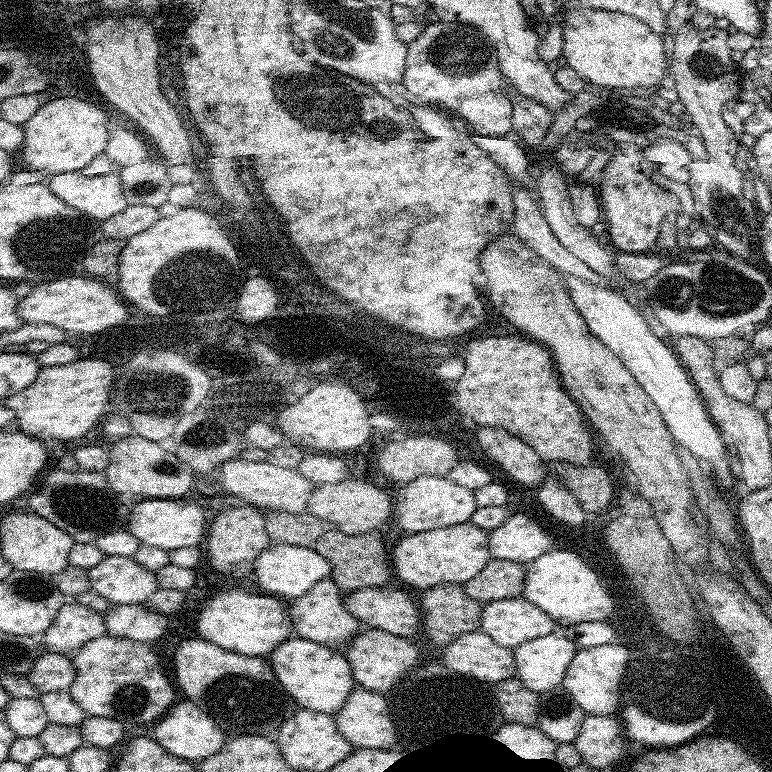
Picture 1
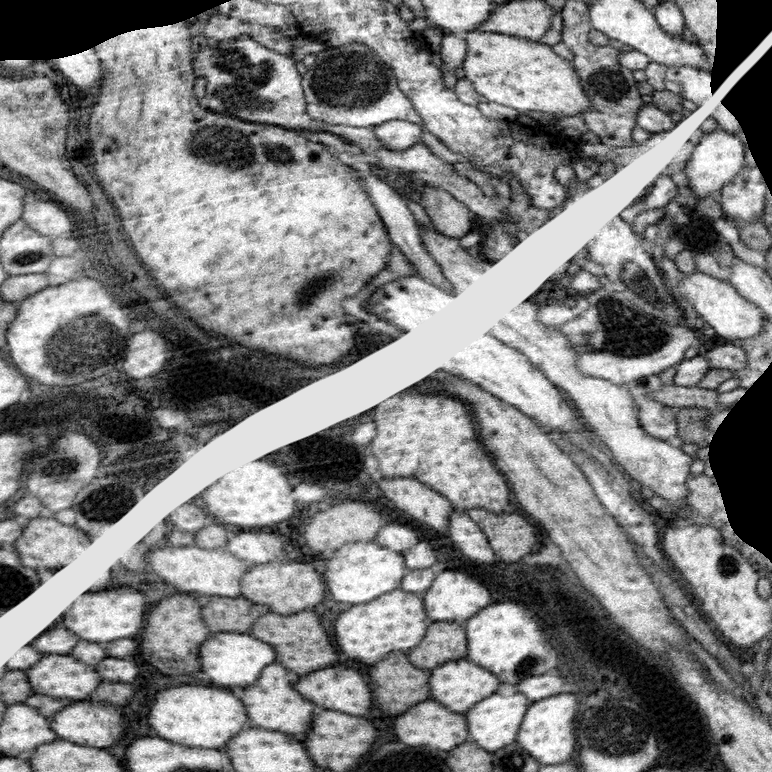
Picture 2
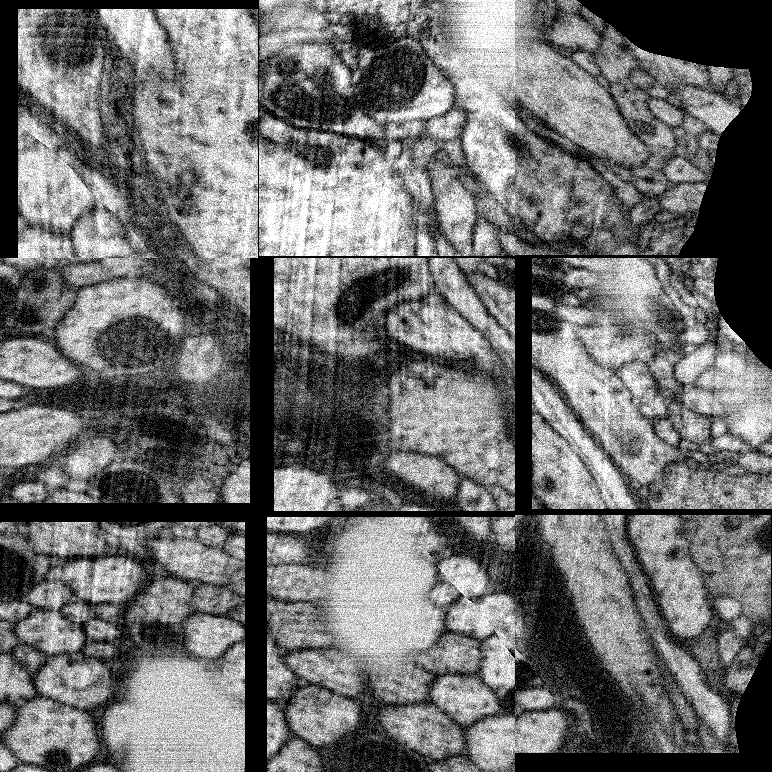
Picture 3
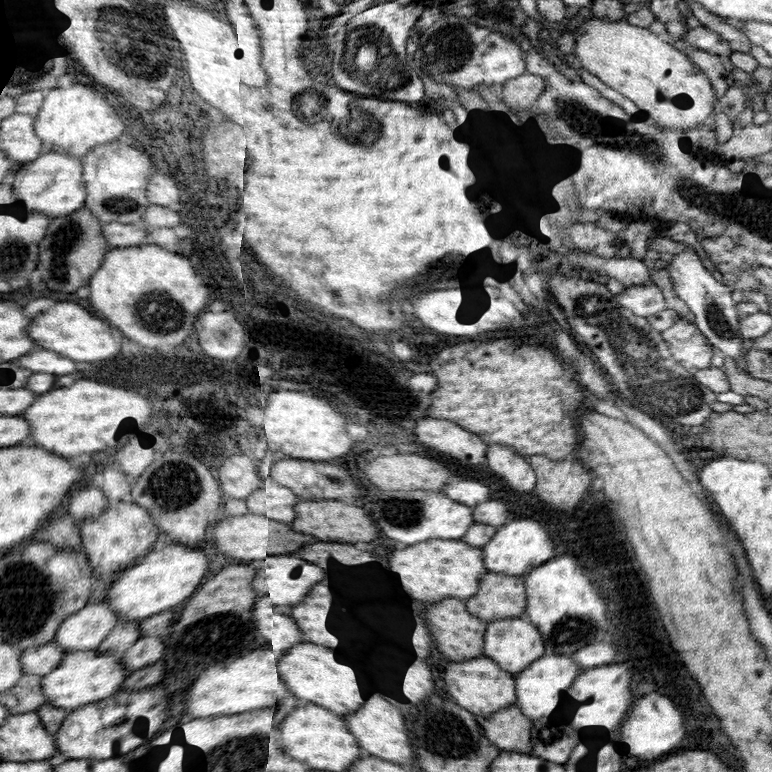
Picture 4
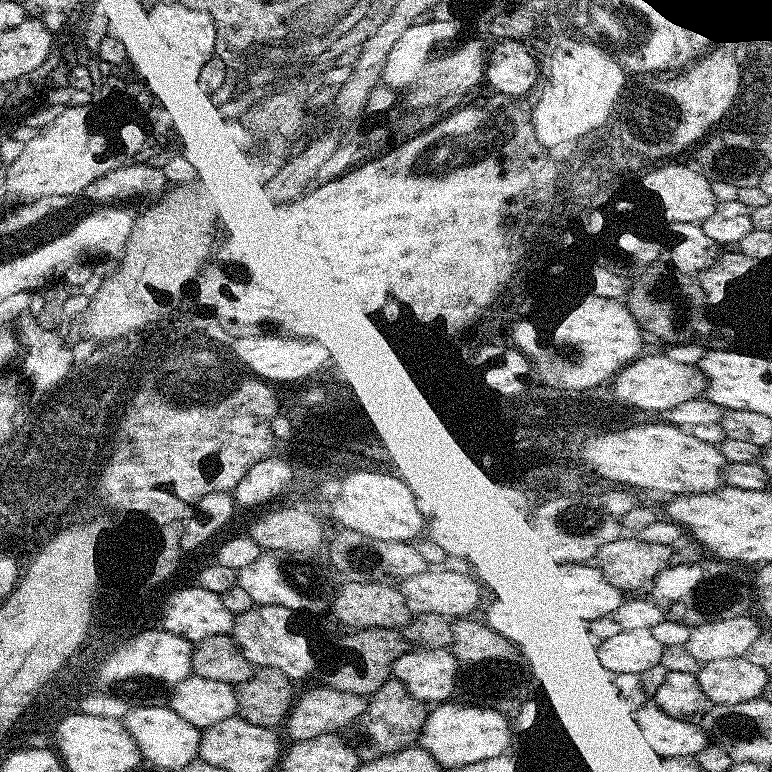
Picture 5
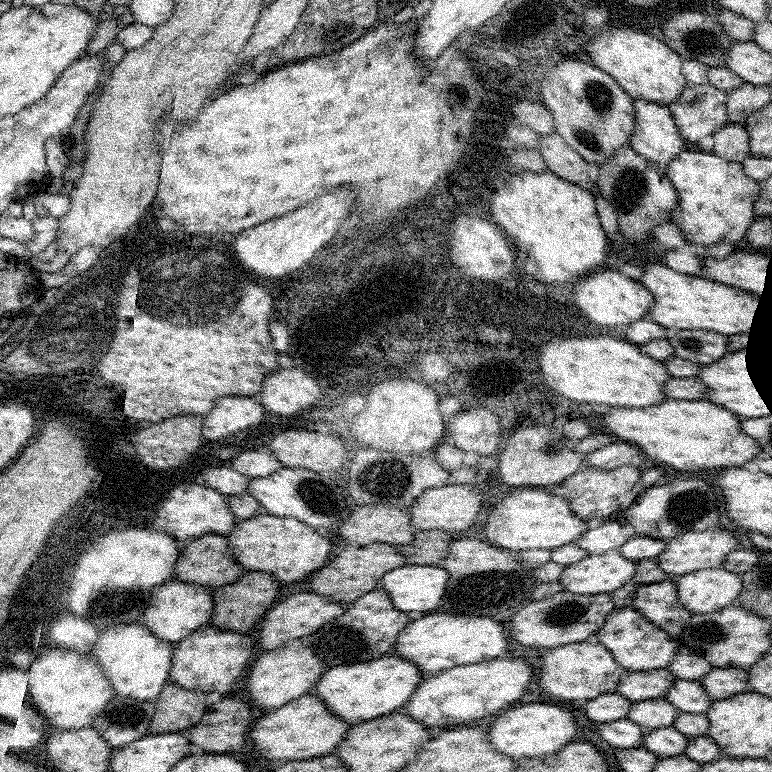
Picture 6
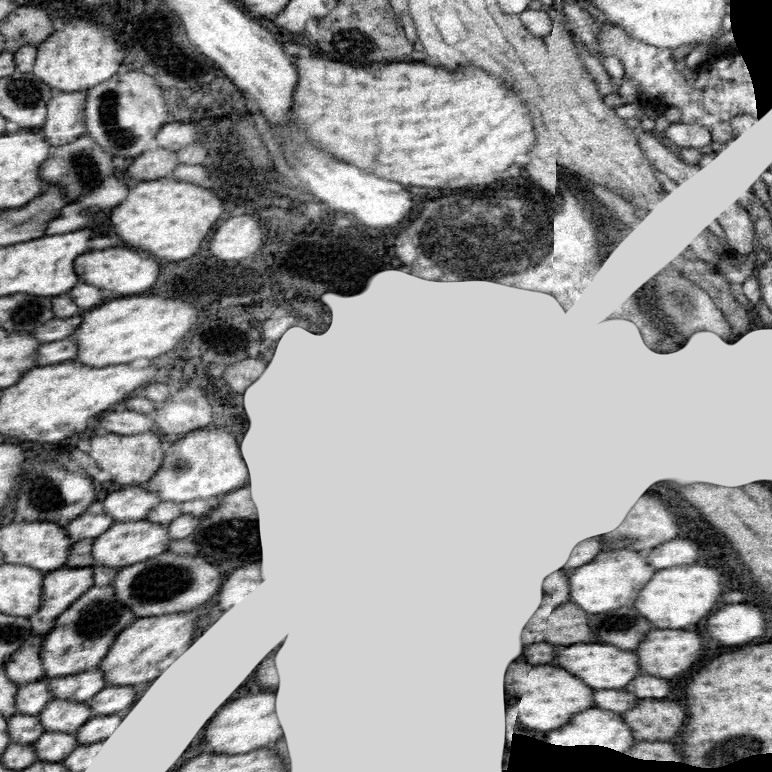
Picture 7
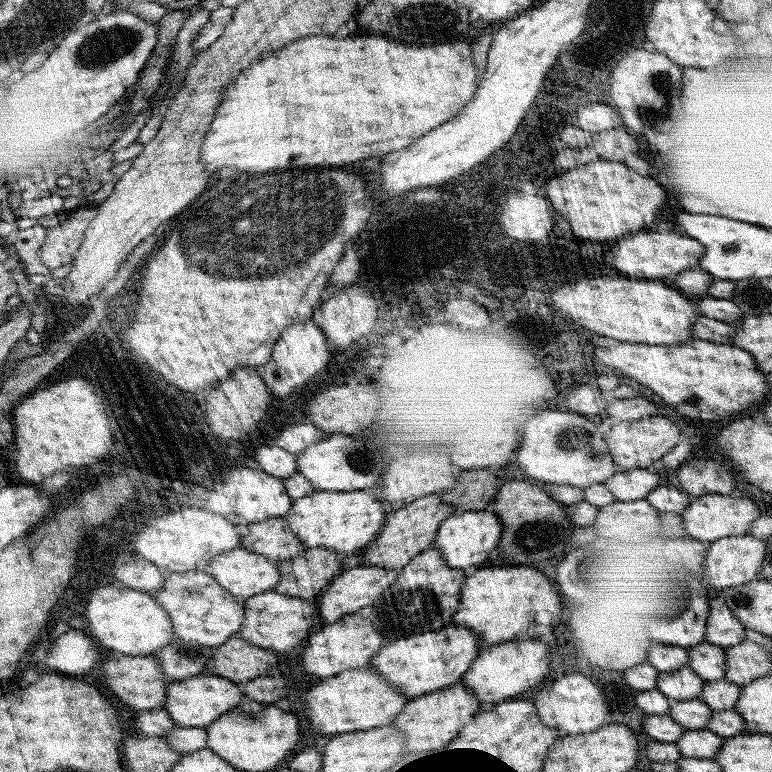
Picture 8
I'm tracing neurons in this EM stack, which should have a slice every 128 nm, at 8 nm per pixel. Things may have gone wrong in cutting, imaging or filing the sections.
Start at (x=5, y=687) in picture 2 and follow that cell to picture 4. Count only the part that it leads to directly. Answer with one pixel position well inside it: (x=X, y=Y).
(x=27, y=696)

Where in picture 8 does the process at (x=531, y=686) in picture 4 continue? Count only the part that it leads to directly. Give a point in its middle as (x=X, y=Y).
(x=204, y=613)

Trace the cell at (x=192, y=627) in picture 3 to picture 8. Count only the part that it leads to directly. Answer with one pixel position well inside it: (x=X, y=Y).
(x=468, y=539)

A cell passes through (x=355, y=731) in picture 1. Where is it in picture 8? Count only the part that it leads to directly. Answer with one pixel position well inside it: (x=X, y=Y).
(x=351, y=702)

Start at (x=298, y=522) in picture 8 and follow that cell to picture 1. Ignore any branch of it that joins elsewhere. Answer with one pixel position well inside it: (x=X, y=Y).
(x=425, y=560)

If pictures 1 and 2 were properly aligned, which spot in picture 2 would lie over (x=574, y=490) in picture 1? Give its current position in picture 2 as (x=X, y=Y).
(x=491, y=544)

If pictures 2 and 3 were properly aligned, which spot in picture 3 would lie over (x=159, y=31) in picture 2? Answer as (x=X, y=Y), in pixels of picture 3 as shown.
(x=225, y=24)

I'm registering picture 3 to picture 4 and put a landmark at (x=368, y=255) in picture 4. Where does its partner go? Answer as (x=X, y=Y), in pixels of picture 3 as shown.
(x=332, y=263)

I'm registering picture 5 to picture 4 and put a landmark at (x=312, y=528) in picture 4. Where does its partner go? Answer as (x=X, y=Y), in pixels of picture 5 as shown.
(x=404, y=617)

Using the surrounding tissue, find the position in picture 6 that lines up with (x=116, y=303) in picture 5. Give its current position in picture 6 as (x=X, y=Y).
(x=108, y=196)

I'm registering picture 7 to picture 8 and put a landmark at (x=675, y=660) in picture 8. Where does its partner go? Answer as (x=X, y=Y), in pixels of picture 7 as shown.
(x=83, y=685)

